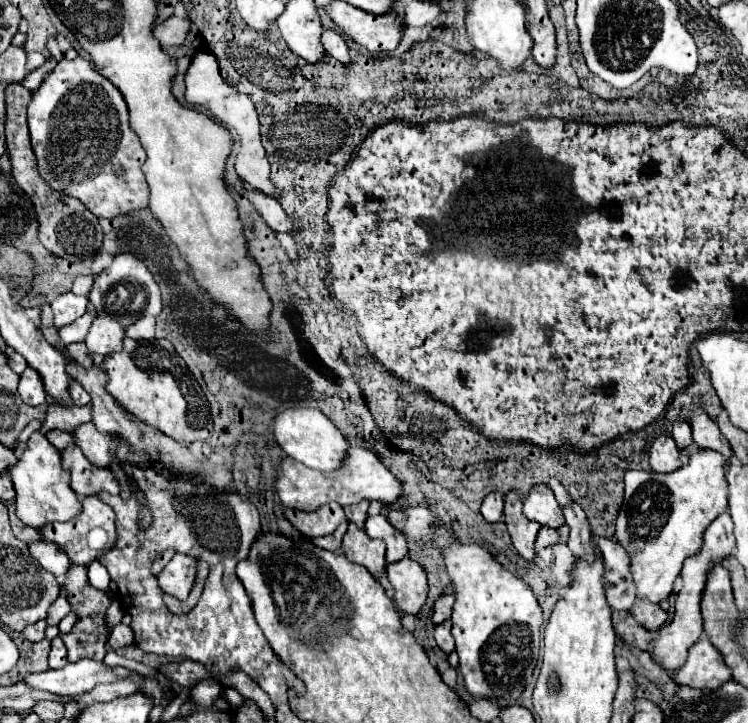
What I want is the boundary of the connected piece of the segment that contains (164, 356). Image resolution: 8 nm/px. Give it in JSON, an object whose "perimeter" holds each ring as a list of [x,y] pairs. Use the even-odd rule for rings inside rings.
{"perimeter":[[[124,339],[124,349],[120,353],[110,353],[104,359],[102,365],[110,377],[108,381],[108,393],[112,397],[120,399],[122,405],[142,419],[144,423],[160,429],[164,435],[172,437],[174,441],[182,443],[192,443],[192,441],[206,441],[212,435],[212,417],[210,417],[210,405],[208,399],[196,381],[196,377],[190,373],[182,357],[176,353],[170,341],[166,339],[154,339],[154,341],[134,341],[134,339]]]}

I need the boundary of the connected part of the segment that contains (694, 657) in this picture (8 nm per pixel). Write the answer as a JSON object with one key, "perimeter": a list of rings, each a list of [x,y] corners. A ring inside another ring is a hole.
{"perimeter":[[[706,637],[692,645],[684,667],[680,667],[674,675],[676,685],[690,685],[696,689],[718,689],[730,679],[732,669]]]}

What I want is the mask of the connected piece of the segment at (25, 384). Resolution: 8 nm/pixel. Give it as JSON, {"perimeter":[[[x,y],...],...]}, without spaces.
{"perimeter":[[[32,367],[24,369],[24,373],[20,375],[18,393],[26,405],[42,405],[46,401],[46,389],[36,369]]]}

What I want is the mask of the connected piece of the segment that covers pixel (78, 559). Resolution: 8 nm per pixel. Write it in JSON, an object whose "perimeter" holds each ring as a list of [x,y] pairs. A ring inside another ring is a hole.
{"perimeter":[[[84,497],[82,505],[84,505],[84,509],[82,509],[80,517],[76,517],[72,521],[66,521],[66,523],[46,525],[42,529],[42,537],[48,539],[48,541],[58,543],[66,551],[66,555],[72,563],[90,565],[90,561],[98,559],[102,553],[112,549],[112,545],[116,541],[116,525],[114,525],[116,517],[114,517],[112,507],[102,503],[98,497]]]}

